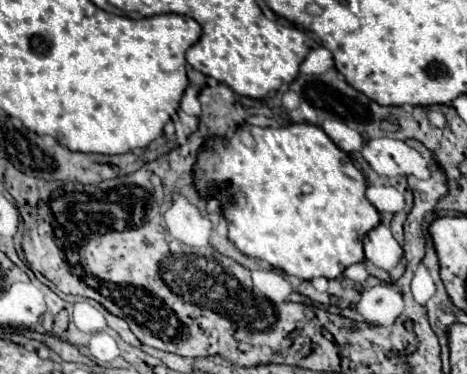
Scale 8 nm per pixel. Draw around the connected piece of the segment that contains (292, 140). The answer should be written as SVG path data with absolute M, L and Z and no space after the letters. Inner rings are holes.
M292 123L276 129L250 127L250 133L256 141L254 149L246 147L238 135L230 137L228 143L212 139L196 163L196 185L212 185L214 195L222 199L224 219L230 227L228 237L234 245L242 253L262 259L272 267L280 267L288 275L306 281L314 277L336 279L346 267L364 261L362 239L380 225L380 213L366 199L366 179L352 161L346 161L350 157L338 149L318 125ZM226 179L232 189L220 189Z

